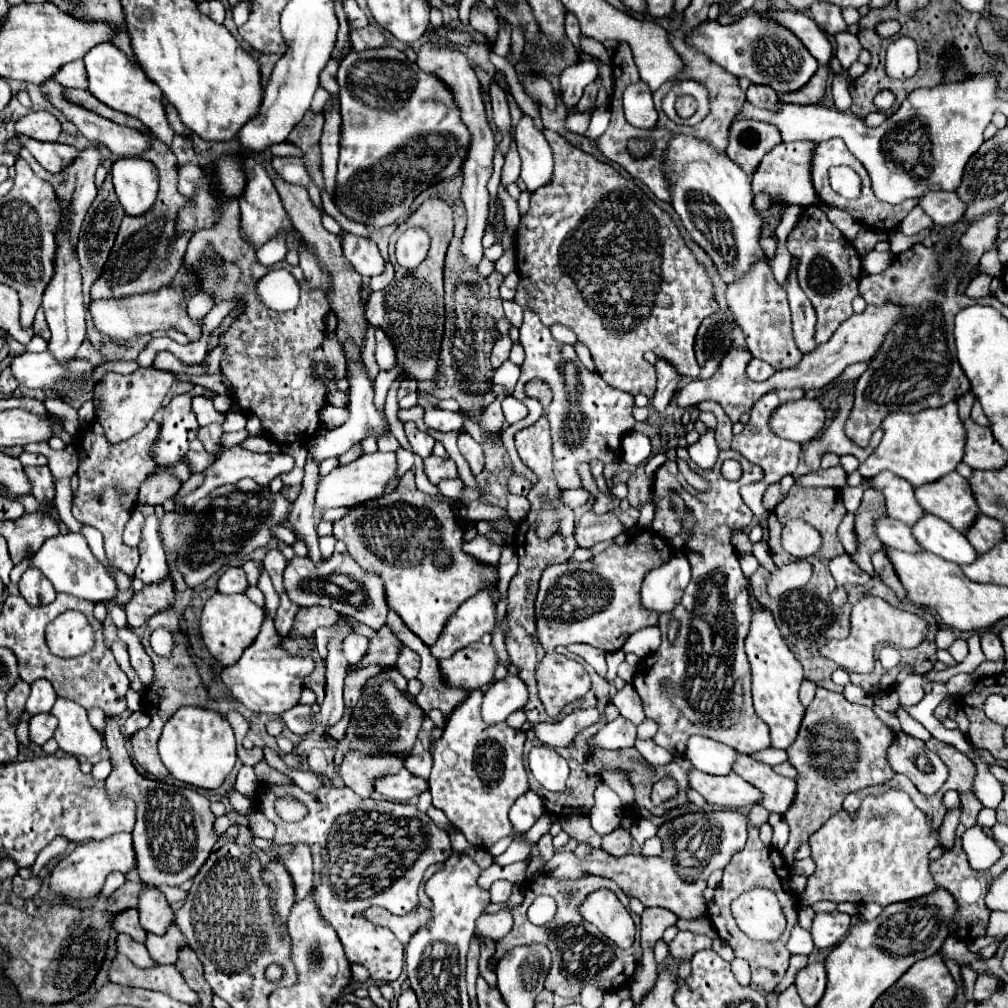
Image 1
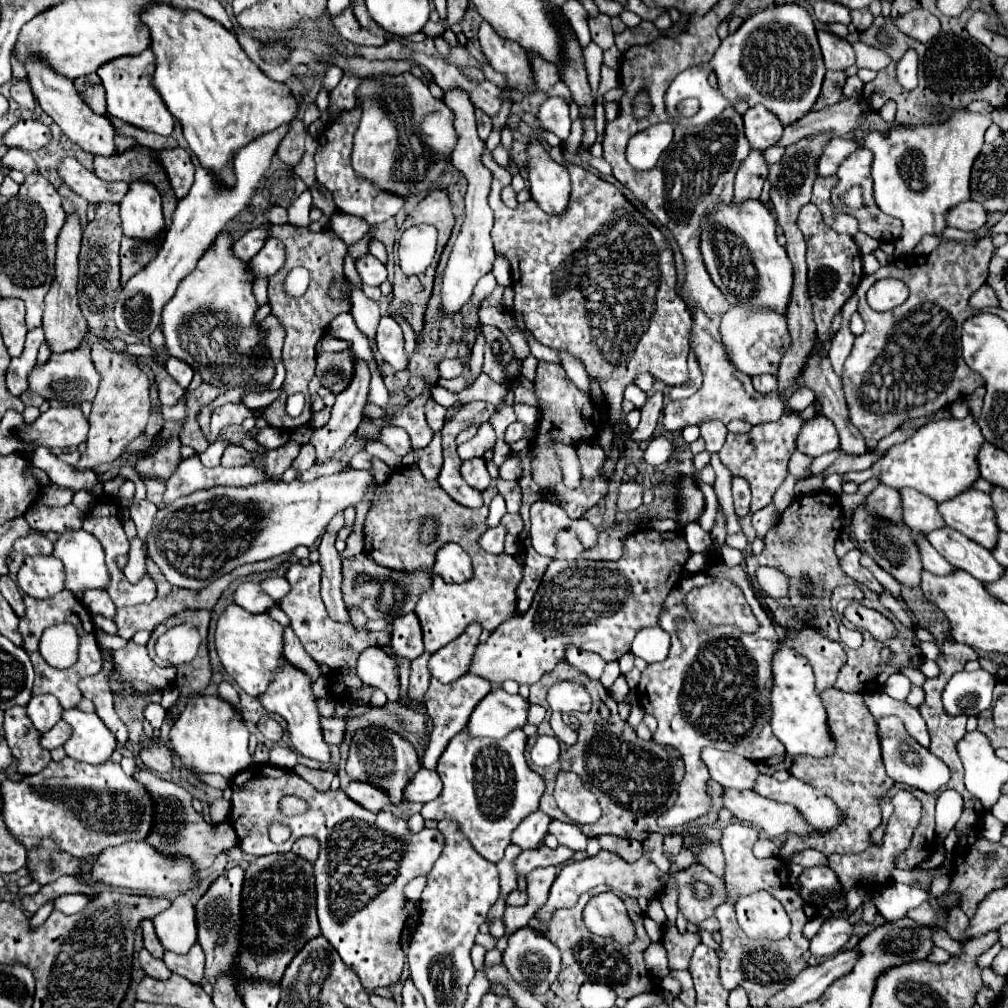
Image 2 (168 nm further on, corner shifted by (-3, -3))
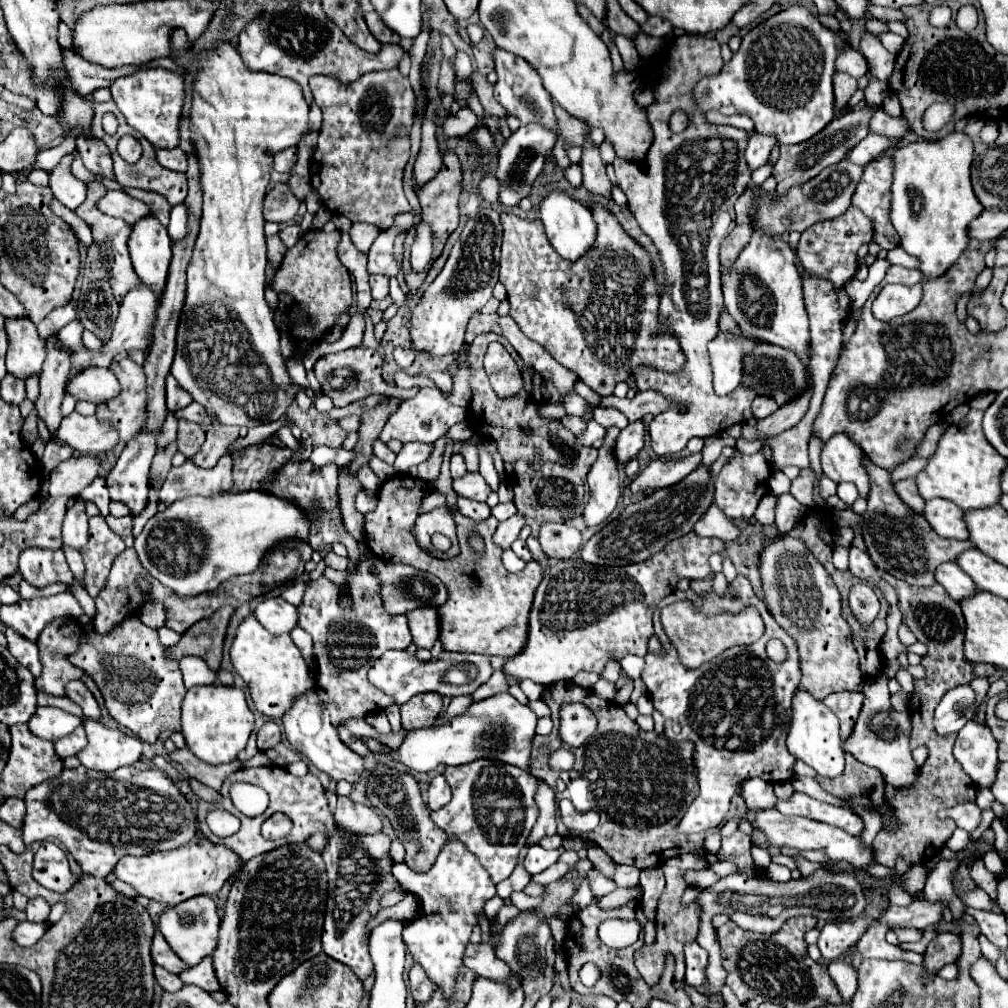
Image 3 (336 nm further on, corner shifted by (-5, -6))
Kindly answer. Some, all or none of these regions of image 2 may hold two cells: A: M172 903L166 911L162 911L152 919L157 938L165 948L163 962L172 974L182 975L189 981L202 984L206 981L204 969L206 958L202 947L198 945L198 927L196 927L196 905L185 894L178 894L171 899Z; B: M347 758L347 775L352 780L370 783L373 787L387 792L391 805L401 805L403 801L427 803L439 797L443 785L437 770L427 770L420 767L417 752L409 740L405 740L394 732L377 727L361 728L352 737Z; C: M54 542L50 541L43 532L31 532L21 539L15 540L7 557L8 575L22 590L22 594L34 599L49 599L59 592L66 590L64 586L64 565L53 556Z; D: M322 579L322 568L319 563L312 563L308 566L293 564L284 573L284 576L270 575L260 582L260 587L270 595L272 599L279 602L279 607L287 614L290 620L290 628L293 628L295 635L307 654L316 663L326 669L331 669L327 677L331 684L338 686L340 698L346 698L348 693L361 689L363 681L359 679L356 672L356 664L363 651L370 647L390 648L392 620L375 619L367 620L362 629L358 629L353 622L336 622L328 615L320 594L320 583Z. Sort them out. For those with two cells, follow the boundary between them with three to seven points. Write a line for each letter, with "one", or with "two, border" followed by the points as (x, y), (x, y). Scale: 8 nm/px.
A: two, border (197, 944), (194, 944), (185, 953), (165, 950)
B: two, border (420, 767), (410, 779), (403, 792), (403, 797), (406, 800)
C: two, border (52, 554), (31, 554), (27, 556), (20, 564), (15, 576), (16, 579)
D: two, border (284, 576), (290, 585), (290, 589), (279, 602)

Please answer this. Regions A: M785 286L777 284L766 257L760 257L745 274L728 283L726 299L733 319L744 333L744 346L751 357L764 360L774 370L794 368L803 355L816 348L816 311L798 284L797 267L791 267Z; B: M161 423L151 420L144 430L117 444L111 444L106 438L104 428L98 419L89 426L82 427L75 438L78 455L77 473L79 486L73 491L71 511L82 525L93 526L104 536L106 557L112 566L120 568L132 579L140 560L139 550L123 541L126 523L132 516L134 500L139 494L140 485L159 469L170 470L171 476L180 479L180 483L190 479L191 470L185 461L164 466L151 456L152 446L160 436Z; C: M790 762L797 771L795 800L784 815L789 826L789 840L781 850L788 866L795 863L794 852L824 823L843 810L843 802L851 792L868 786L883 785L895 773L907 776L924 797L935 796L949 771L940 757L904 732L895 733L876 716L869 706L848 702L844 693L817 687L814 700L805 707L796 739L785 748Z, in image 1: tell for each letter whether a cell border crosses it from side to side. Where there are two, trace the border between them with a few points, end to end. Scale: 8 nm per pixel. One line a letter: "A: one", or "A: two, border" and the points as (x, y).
A: two, border (784, 286), (790, 310), (792, 337), (802, 355)
B: one
C: two, border (897, 734), (894, 742), (887, 749), (886, 755), (887, 762), (895, 772)

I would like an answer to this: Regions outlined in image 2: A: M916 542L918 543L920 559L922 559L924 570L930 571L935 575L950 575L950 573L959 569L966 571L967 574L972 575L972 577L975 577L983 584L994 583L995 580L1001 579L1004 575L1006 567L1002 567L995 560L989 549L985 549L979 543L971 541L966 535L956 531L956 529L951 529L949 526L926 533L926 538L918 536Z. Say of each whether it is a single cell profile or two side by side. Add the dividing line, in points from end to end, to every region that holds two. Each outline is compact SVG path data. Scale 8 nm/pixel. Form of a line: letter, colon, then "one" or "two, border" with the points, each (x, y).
A: two, border (926, 537), (928, 542), (956, 568)

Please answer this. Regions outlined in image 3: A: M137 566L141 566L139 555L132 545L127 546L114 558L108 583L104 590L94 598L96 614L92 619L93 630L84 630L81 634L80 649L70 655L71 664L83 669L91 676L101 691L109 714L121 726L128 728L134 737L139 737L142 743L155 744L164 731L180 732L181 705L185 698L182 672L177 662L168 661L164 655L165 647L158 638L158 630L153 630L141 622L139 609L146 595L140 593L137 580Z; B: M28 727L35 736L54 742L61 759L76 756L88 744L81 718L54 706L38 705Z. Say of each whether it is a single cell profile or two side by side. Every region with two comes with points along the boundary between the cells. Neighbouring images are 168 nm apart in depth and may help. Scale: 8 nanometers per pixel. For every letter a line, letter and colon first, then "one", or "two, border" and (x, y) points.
A: two, border (137, 615), (127, 617), (114, 630), (108, 633), (99, 633), (93, 630)
B: two, border (81, 725), (77, 725), (69, 733), (59, 737), (54, 743)

